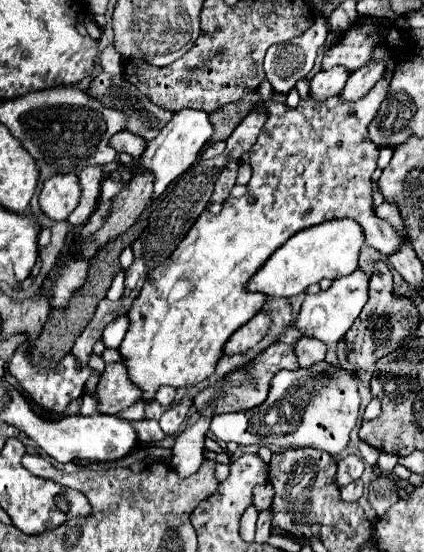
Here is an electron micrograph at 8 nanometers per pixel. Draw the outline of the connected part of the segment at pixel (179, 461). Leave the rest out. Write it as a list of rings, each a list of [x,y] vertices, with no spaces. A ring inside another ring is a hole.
[[[212,408],[204,410],[200,414],[200,420],[192,428],[184,430],[174,440],[170,462],[172,462],[172,466],[176,466],[180,476],[190,476],[200,468],[200,464],[204,460],[204,456],[202,456],[202,452],[204,452],[204,436],[208,432],[208,422],[212,420],[212,416],[214,416]]]

